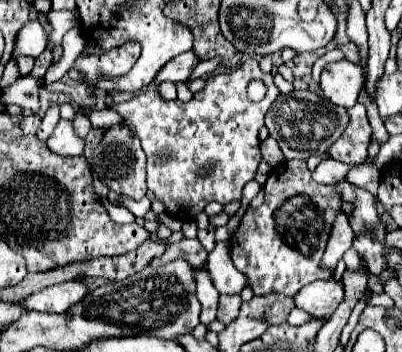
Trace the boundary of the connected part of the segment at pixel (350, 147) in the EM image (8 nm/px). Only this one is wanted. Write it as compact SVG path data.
M356 103L354 107L348 109L348 113L350 113L350 123L342 133L342 137L328 149L328 153L336 161L358 165L364 162L364 151L370 141L372 129L364 105Z

